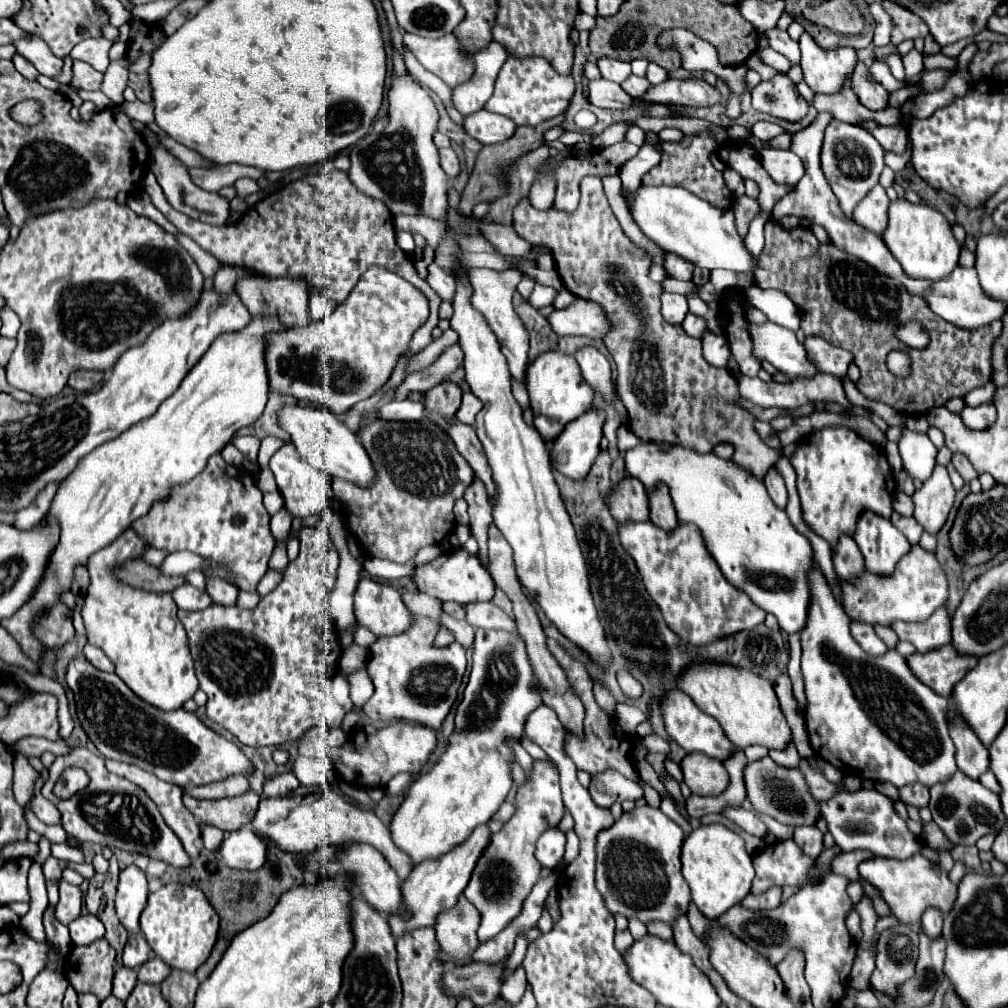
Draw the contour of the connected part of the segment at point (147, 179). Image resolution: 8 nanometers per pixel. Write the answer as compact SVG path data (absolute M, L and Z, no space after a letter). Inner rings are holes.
M338 170L334 174L318 174L296 180L256 202L254 210L258 218L240 218L238 222L224 226L208 226L178 214L168 204L152 172L144 174L140 186L150 196L152 204L182 234L190 236L200 248L216 256L222 264L244 266L268 278L304 276L308 280L310 292L322 290L338 304L348 298L358 278L370 266L386 266L396 274L404 274L404 278L410 280L412 286L424 292L430 306L428 320L412 336L410 354L424 350L432 342L432 328L438 324L440 296L428 286L426 280L418 276L414 262L410 262L408 254L398 248L392 214L388 212L388 208L380 200L374 200L360 192L344 172Z

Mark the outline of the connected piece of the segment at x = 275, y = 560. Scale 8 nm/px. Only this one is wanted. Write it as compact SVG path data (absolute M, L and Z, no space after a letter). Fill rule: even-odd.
M284 540L284 542L278 542L276 546L274 546L274 556L270 558L270 568L278 568L278 570L282 570L282 568L286 568L288 566L288 558L286 558L286 542L288 540Z

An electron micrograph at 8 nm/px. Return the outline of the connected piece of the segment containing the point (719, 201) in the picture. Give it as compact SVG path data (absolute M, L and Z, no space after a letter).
M696 134L692 136L690 144L688 146L680 146L678 142L664 142L662 144L662 162L658 166L654 166L644 178L642 178L642 184L646 186L662 186L662 184L668 184L668 186L682 186L686 190L690 190L692 194L704 198L706 202L710 202L712 206L716 208L722 208L722 210L728 210L734 202L734 196L732 192L728 190L728 186L724 184L724 178L722 178L722 172L718 172L712 162L710 162L710 154L716 150L718 142L708 136L708 134Z

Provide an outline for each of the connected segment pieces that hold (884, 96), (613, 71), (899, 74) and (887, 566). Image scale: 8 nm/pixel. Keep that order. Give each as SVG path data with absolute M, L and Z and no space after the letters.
M858 62L854 70L852 90L858 100L870 110L882 110L884 106L888 106L888 92L868 74L868 68L862 62Z
M598 58L598 70L602 72L602 78L612 82L624 82L630 76L630 64L612 60L612 58Z
M890 54L882 59L876 58L875 60L888 64L892 75L899 81L905 81L905 72L900 55Z
M872 512L862 514L854 540L866 560L868 572L876 576L892 574L900 558L910 550L910 542L892 522Z

